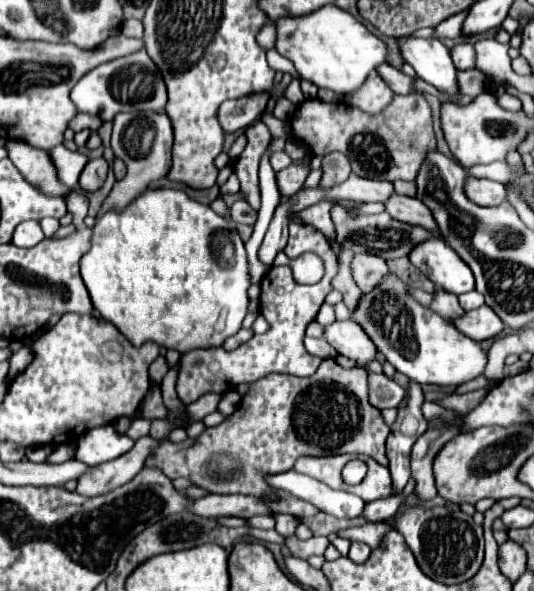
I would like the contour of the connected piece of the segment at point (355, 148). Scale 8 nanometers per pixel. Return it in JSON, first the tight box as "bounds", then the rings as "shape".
{"bounds":[286,90,436,180],"shape":[[[318,90],[318,98],[322,100],[304,100],[294,118],[290,120],[290,128],[296,140],[286,142],[286,152],[294,160],[302,160],[314,154],[342,152],[348,156],[352,164],[352,172],[362,178],[378,178],[378,180],[416,180],[420,166],[424,164],[430,152],[436,152],[436,136],[432,126],[432,110],[424,98],[400,98],[394,96],[394,102],[378,116],[362,114],[356,106],[346,106],[340,102],[340,96],[330,94],[330,90]]]}

